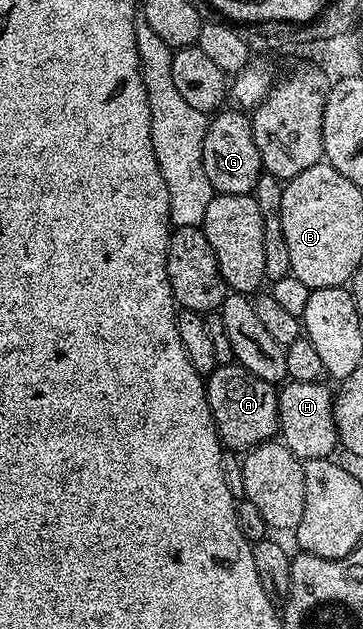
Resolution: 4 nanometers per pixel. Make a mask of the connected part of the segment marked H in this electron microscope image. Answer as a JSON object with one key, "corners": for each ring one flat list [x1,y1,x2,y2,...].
{"corners":[[289,381,280,388,277,397,279,439,300,461,327,459,338,450,337,429,333,416,334,392,328,391,327,388,325,383,307,381]]}

